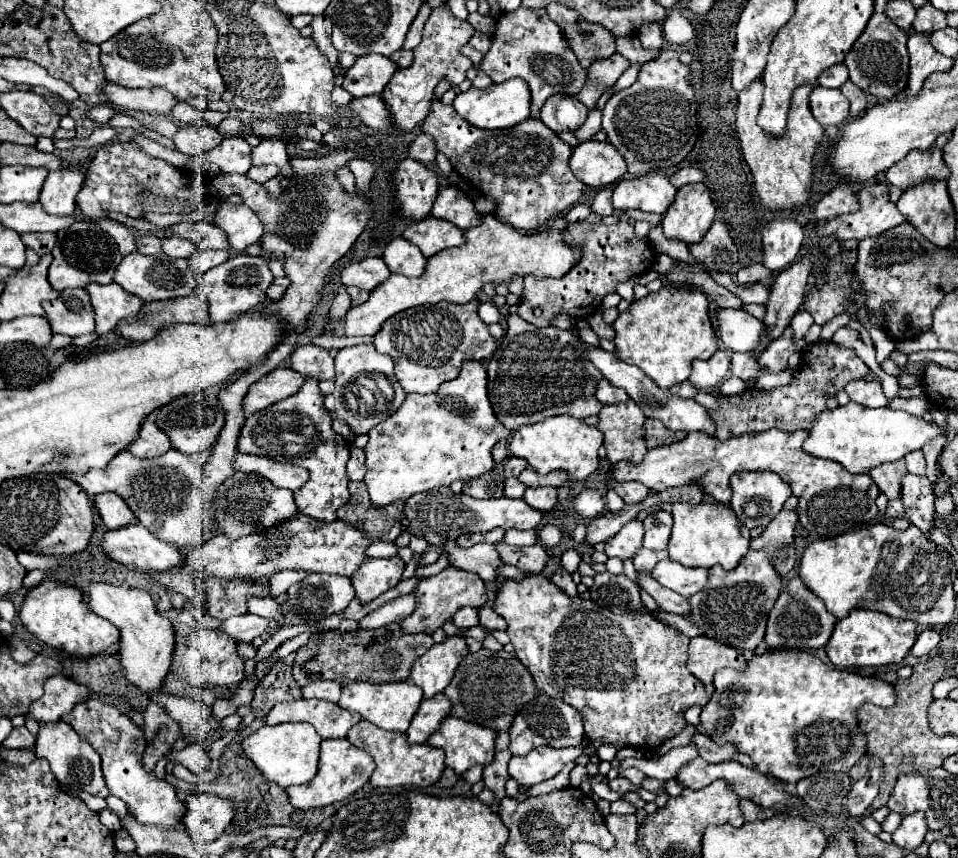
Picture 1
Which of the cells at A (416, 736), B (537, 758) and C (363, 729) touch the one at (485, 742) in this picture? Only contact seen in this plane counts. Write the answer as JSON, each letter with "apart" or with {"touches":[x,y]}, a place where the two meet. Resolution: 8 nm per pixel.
{"A":{"touches":[436,727]},"B":"apart","C":{"touches":[441,749]}}

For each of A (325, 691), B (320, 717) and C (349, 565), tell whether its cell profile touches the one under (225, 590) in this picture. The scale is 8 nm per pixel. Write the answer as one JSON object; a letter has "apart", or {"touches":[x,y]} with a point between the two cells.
{"A":"apart","B":"apart","C":{"touches":[237,578]}}

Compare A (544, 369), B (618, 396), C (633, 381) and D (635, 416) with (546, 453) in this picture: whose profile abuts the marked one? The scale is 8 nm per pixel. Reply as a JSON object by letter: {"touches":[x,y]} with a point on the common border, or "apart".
{"A":{"touches":[547,418]},"B":"apart","C":"apart","D":{"touches":[601,433]}}

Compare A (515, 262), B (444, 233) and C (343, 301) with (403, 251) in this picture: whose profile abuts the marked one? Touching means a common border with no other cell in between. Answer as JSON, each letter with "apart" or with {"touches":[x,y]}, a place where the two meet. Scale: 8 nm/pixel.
{"A":{"touches":[411,276]},"B":{"touches":[414,244]},"C":"apart"}

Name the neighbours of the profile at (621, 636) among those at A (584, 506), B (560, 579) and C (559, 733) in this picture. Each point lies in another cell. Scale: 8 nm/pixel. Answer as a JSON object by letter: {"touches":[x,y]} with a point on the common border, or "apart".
{"A":"apart","B":{"touches":[562,589]},"C":{"touches":[572,706]}}

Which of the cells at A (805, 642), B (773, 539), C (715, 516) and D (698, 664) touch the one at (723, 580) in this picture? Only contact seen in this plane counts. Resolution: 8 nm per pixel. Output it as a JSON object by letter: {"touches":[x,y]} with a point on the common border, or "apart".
{"A":{"touches":[768,614]},"B":{"touches":[770,560]},"C":{"touches":[733,568]},"D":{"touches":[723,642]}}

